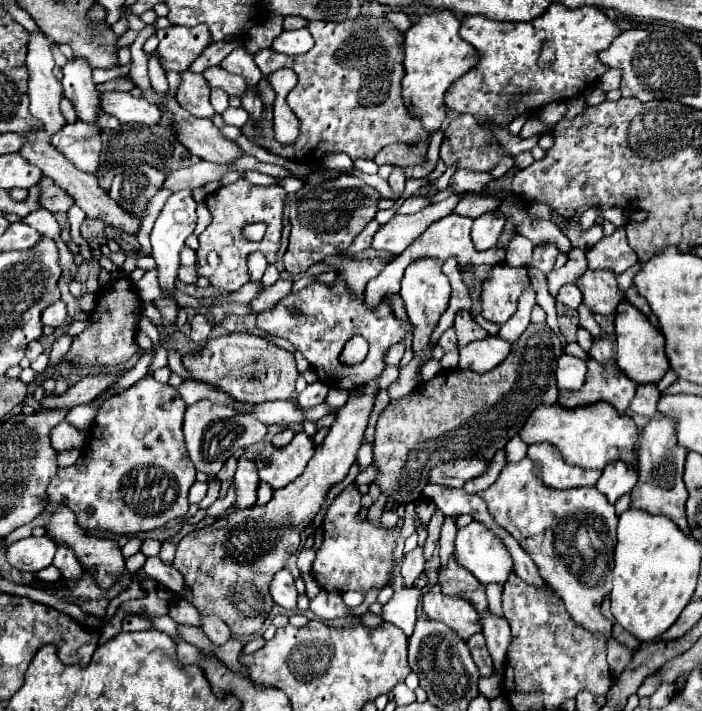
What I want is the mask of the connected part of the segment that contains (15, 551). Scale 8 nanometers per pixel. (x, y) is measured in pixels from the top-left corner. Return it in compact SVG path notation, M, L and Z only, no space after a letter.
M24 537L8 547L8 563L20 571L40 571L52 565L56 543L50 537Z

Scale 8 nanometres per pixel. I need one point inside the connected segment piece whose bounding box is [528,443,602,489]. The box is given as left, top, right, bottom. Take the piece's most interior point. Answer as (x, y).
(555, 472)

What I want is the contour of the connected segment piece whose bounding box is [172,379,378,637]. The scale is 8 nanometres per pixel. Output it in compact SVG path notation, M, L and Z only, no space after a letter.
M374 379L360 391L350 393L348 403L338 409L336 423L324 443L316 447L314 457L308 461L298 481L292 481L286 489L276 489L272 499L262 507L254 505L250 509L234 511L228 517L222 517L180 539L172 567L182 573L184 593L180 595L192 607L196 607L202 615L220 617L236 637L254 635L262 629L274 605L268 585L274 573L286 565L286 559L298 551L300 531L316 517L326 491L334 483L342 481L350 465L356 461L376 389L378 383Z

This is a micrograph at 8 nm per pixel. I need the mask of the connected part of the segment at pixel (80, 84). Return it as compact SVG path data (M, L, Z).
M72 59L62 67L62 87L64 97L72 101L78 111L78 121L86 121L88 125L98 125L98 109L100 97L96 91L96 83L92 81L92 69L84 59Z

